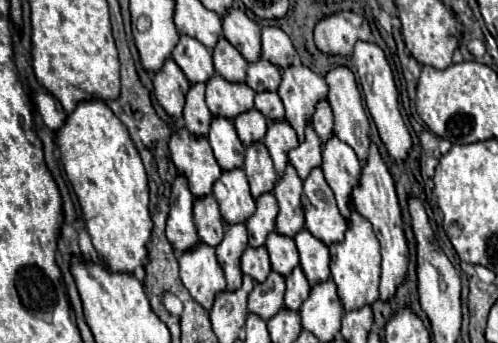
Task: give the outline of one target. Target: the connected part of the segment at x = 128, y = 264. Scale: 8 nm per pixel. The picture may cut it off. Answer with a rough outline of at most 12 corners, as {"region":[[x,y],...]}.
{"region":[[80,102],[56,134],[100,262],[148,264],[148,178],[124,124]]}

